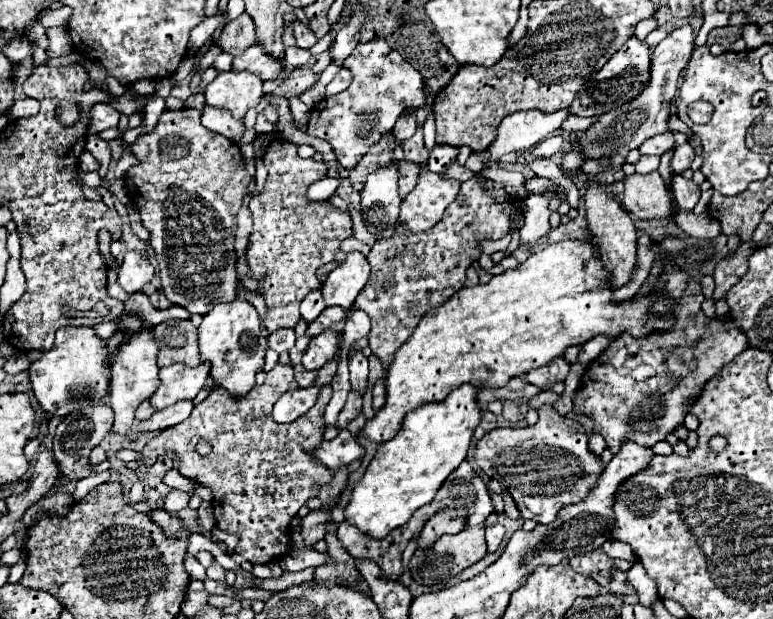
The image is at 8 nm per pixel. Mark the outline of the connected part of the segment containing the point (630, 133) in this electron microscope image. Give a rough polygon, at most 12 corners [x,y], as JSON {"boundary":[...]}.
{"boundary":[[691,24],[651,54],[651,86],[579,134],[563,168],[581,158],[625,164],[667,130],[669,104],[693,50]]}

